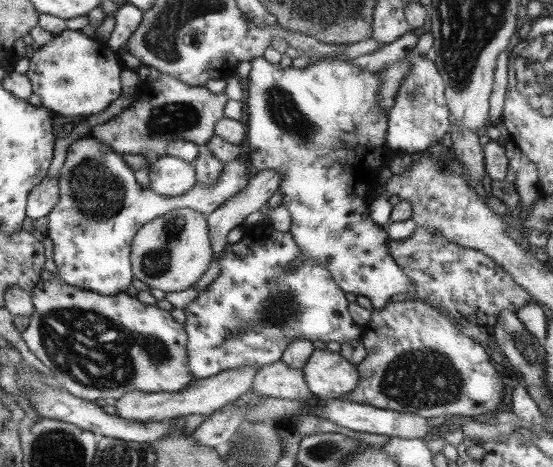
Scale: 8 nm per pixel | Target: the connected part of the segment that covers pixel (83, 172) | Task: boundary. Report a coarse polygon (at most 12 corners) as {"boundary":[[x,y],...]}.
{"boundary":[[91,136],[70,144],[47,215],[59,281],[101,295],[132,281],[131,239],[186,207],[208,214],[249,182],[159,196]]}

